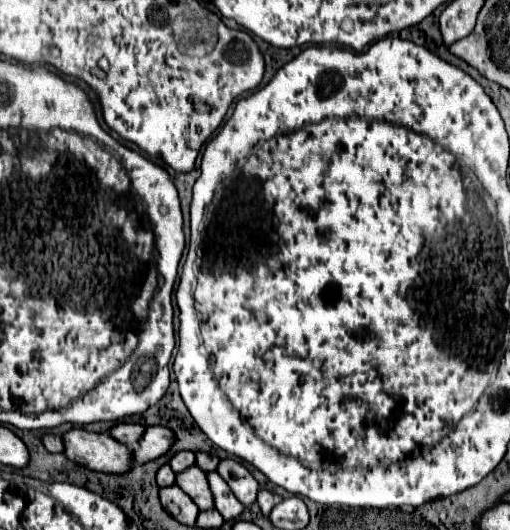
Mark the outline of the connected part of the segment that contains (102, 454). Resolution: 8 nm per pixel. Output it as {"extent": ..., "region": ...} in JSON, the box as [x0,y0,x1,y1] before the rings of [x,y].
{"extent":[63,429,133,473],"region":[[[71,429],[63,435],[65,455],[91,471],[127,473],[133,467],[133,451],[105,433]]]}

